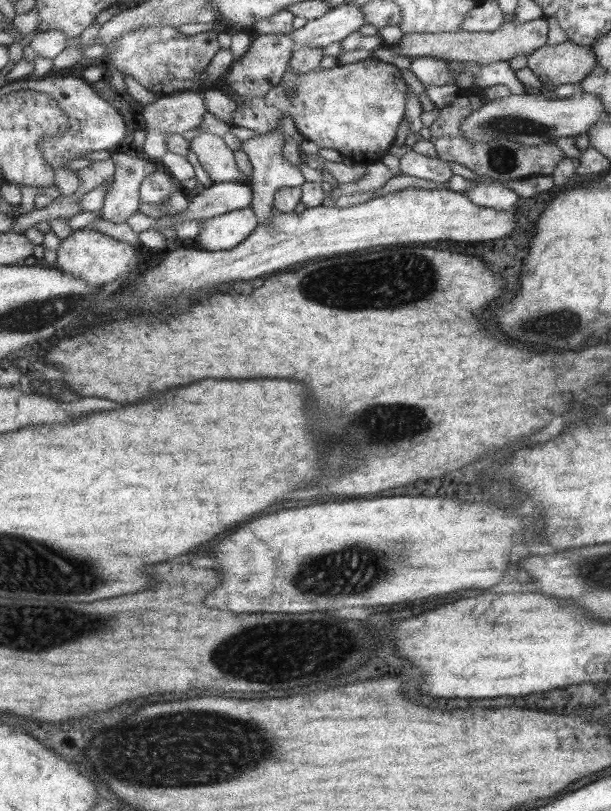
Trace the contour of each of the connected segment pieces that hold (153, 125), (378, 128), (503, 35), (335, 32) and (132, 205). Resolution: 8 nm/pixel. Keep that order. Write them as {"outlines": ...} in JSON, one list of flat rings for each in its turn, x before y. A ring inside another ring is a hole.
{"outlines":[[[202,90,181,91,169,96,159,96,159,100,144,107,140,120,147,130,146,143,143,146,145,154,154,159,162,159,169,152,168,136,170,134,183,134,201,126,203,114,208,112,205,106]],[[373,58,367,59,367,66,365,66,365,62,361,61,345,65,337,63,328,70,317,66,317,69,303,75,295,74,288,69,283,82,266,97,243,101,234,112,233,122,235,126,255,130,260,136,263,136,272,131,280,123,281,118,289,116,292,118,300,138,314,142,319,148,336,150,341,157,347,157,353,163,363,163,366,166,381,160,388,153,391,142,395,140,395,130,403,118,403,106,405,106,406,98,403,96,403,92,399,92,399,82,405,86,393,65],[289,90,294,90,295,95,286,95]],[[543,18,522,22,521,24,501,23,493,32,467,31,440,33,404,33,403,38,389,48,399,48,398,54,407,59,432,57,463,64,487,65,493,62,509,62,515,56,523,54,528,57,536,48,547,42,547,23]],[[352,3,329,9,315,20,305,21,300,28,288,33,292,37,292,51,301,48,323,48,339,42,350,32,364,25,364,12]],[[123,155,114,156,114,159,117,162,116,173,101,216,104,222,125,223,139,210,143,181,157,170,157,166]]]}

